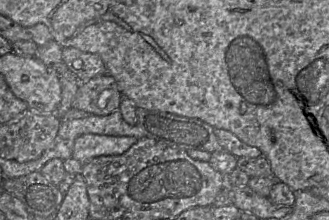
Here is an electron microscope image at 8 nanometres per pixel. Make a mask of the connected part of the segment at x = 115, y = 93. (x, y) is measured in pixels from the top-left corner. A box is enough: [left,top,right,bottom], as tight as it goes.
[73,73,123,116]

